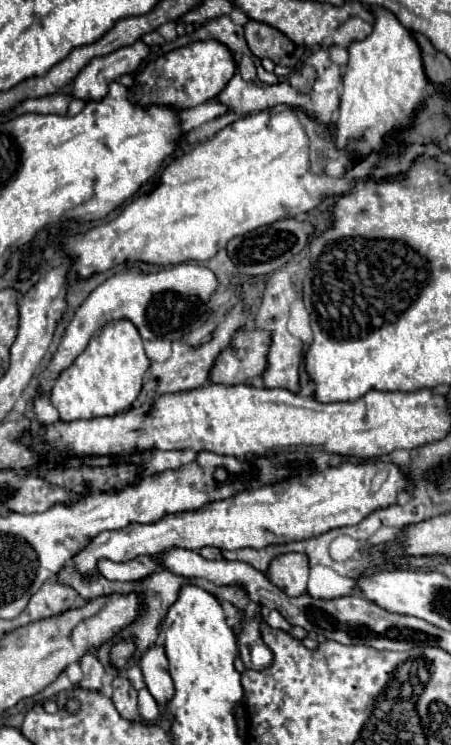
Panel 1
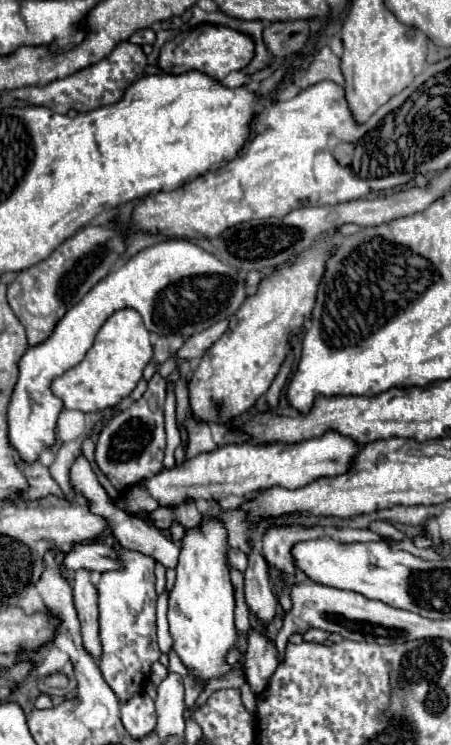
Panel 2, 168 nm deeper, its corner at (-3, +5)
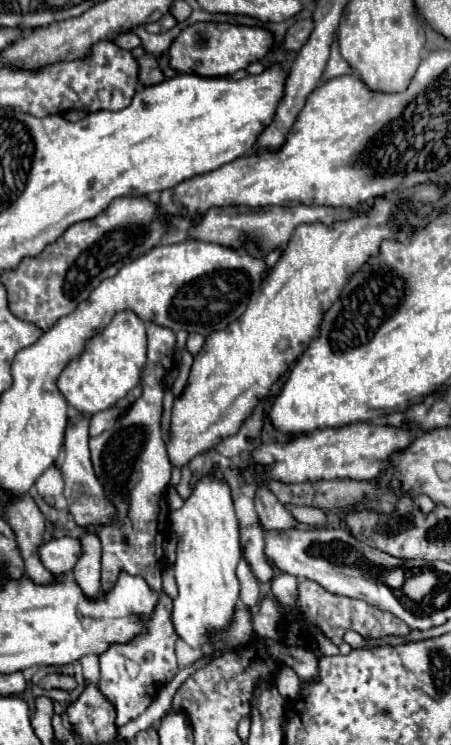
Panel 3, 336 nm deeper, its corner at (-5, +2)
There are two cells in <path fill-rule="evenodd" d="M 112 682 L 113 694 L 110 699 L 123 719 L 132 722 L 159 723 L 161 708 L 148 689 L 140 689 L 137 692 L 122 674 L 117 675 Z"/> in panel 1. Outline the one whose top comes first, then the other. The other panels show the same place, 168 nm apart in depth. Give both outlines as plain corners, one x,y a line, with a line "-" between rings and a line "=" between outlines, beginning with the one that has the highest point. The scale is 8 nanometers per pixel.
122,674
117,675
112,682
113,694
110,699
115,704
119,715
127,721
142,722
138,709
137,690
=
144,688
138,691
138,709
142,722
159,723
160,705
155,701
149,690

